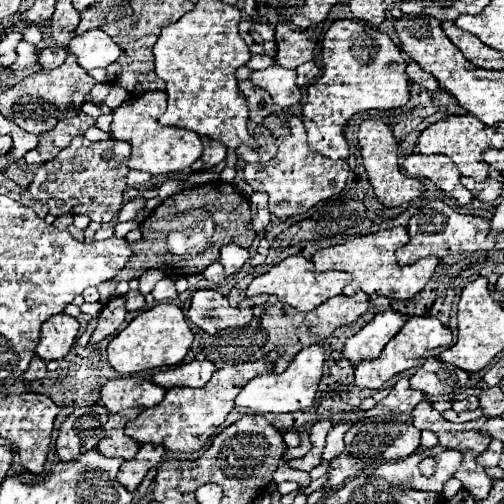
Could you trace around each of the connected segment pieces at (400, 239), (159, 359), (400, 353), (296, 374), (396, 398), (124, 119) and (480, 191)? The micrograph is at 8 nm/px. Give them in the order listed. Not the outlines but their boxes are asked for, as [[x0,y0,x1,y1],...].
[[312,226,440,300],[108,302,192,374],[356,316,452,390],[236,344,324,414],[364,378,426,418],[110,92,202,174],[462,178,502,202]]

